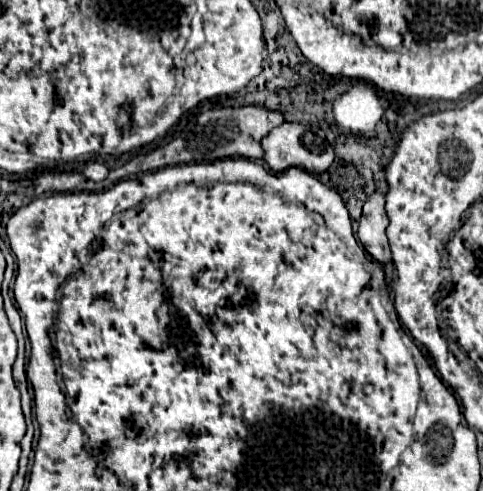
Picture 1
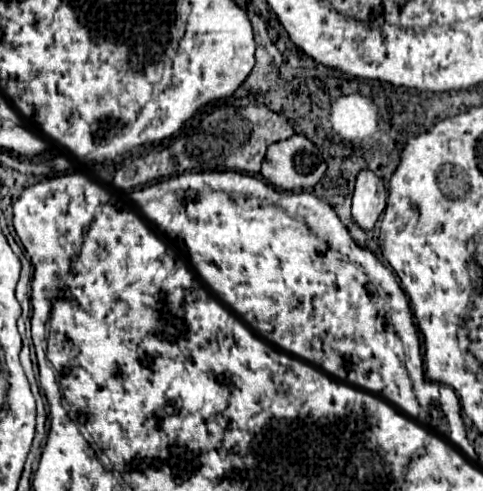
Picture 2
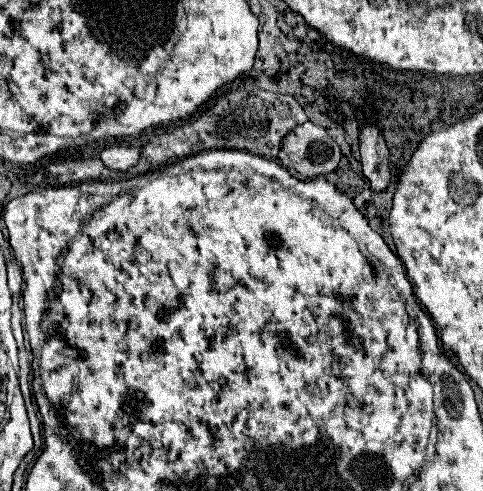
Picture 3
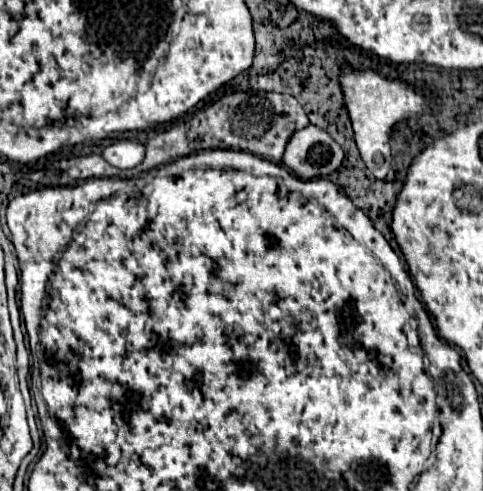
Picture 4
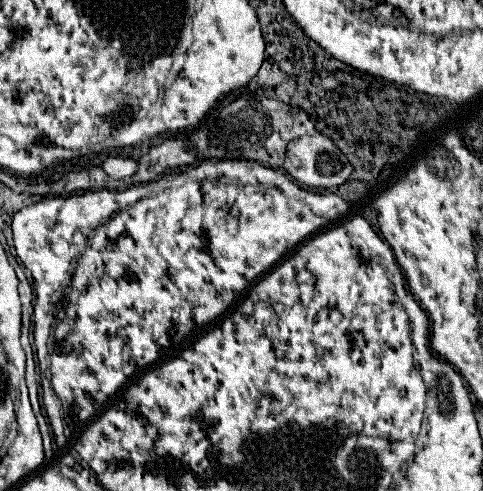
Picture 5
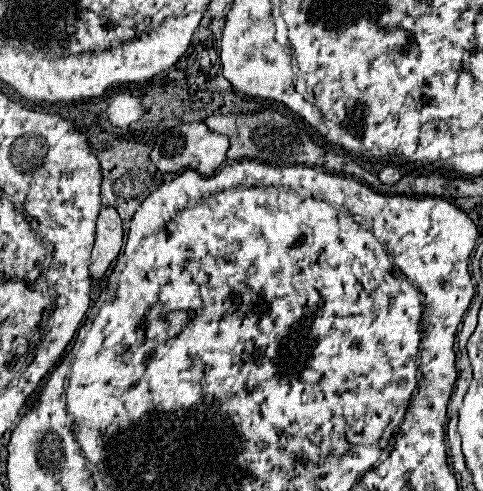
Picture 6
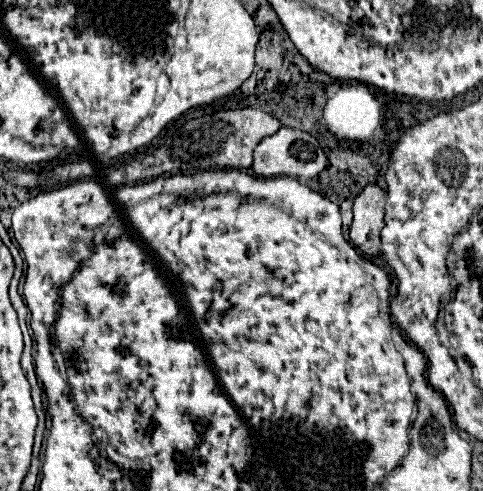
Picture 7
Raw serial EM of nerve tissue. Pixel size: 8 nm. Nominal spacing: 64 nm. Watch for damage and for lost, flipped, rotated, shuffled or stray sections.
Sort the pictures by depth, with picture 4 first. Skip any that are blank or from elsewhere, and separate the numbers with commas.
4, 3, 5, 2, 7, 1, 6

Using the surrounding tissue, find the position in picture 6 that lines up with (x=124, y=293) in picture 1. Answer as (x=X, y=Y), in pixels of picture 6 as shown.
(x=358, y=293)

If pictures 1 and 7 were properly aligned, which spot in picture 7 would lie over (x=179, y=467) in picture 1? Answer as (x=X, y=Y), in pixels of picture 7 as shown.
(x=188, y=461)

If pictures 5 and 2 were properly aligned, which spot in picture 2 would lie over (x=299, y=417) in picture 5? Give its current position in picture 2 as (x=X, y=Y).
(x=313, y=416)

